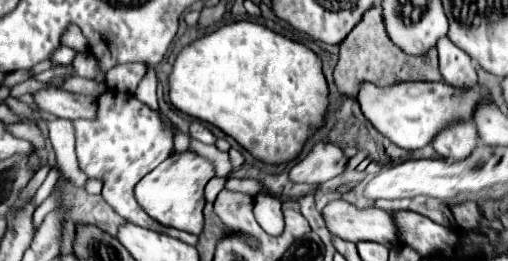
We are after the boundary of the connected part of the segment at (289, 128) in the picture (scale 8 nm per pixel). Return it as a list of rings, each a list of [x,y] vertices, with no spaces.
[[[250,20],[224,24],[182,48],[168,86],[170,102],[180,112],[218,126],[268,164],[296,158],[310,132],[322,126],[328,108],[320,58],[308,46]]]

